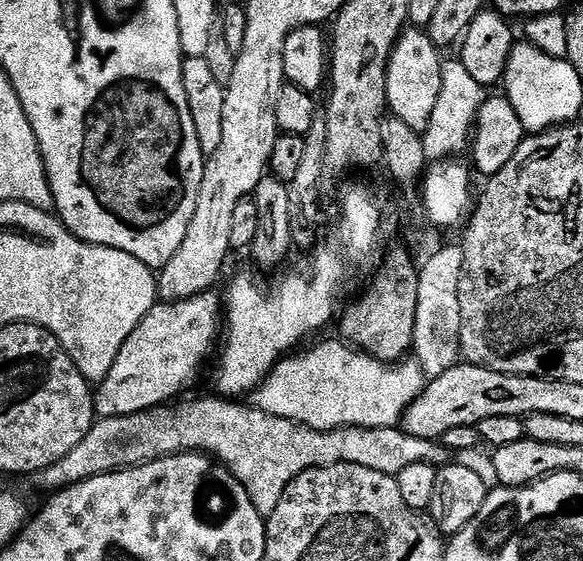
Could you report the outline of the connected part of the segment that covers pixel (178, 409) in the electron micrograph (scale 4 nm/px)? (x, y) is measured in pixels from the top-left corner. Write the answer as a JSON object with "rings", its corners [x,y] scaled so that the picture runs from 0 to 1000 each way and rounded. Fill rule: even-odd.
{"rings":[[[383,706],[369,709],[341,709],[336,717],[321,717],[316,724],[295,722],[292,727],[247,731],[242,738],[221,738],[206,745],[170,745],[154,770],[98,827],[67,840],[63,857],[81,877],[110,873],[115,866],[129,866],[134,859],[153,856],[168,845],[187,845],[194,838],[221,831],[242,831],[247,824],[266,824],[273,816],[293,816],[298,809],[326,809],[340,806],[360,813],[389,829],[389,838],[405,852],[408,865],[427,884],[434,906],[453,920],[461,920],[475,906],[489,870],[516,848],[516,841],[535,838],[545,831],[569,831],[597,824],[633,834],[640,841],[683,847],[700,822],[702,811],[676,788],[676,765],[626,766],[621,759],[599,759],[585,766],[539,766],[518,759],[494,745],[477,745],[448,729],[415,724],[415,715],[391,713]]]}

